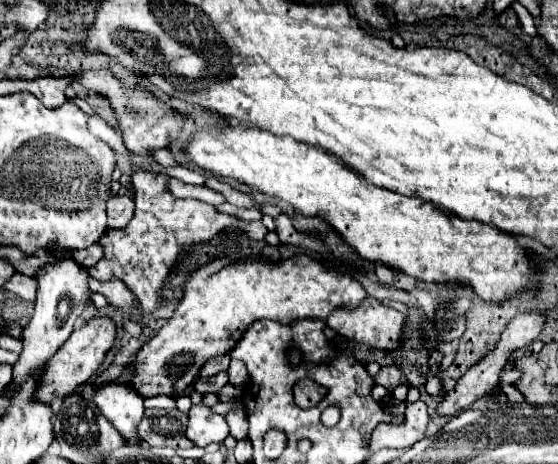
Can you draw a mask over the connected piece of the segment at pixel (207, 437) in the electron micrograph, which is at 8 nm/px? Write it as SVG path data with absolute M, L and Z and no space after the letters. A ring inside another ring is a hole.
M198 403L192 405L188 413L186 435L198 447L206 447L208 443L222 443L230 435L230 429L224 415L218 415L208 405Z

